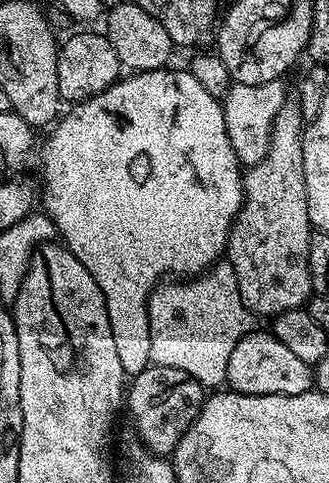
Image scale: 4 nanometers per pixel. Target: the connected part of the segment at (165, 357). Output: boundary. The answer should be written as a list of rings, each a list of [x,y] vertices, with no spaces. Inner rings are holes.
[[[223,259],[206,273],[180,282],[160,284],[148,297],[150,362],[184,370],[205,387],[222,386],[227,380],[233,347],[253,329],[253,315],[241,299],[237,275]]]

